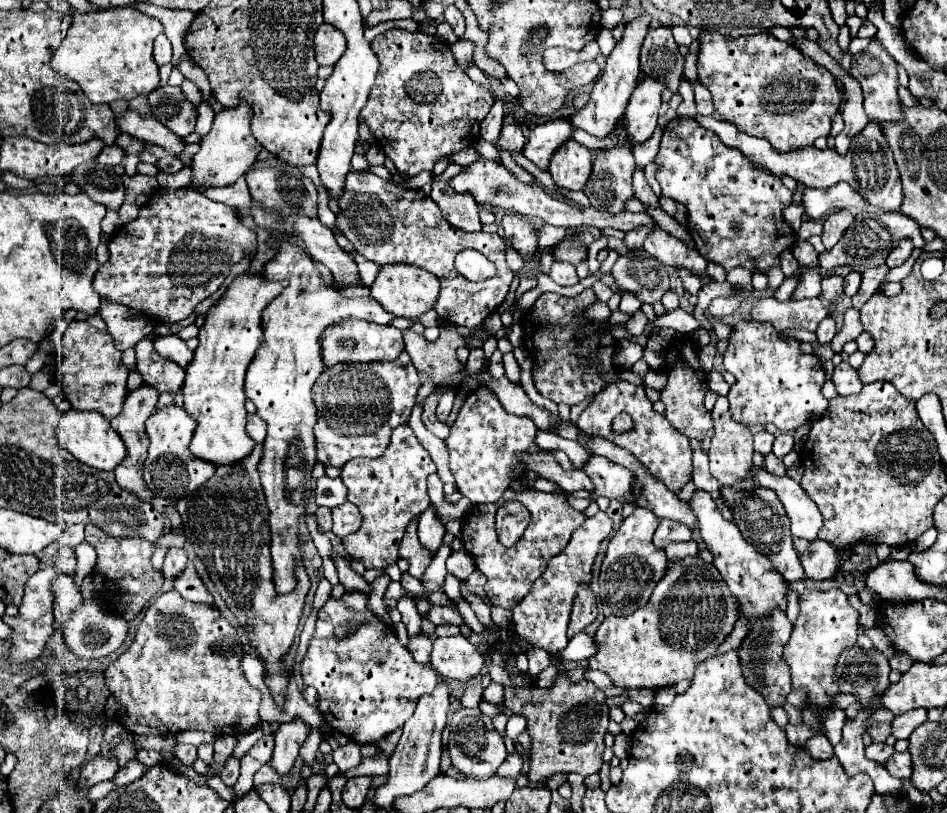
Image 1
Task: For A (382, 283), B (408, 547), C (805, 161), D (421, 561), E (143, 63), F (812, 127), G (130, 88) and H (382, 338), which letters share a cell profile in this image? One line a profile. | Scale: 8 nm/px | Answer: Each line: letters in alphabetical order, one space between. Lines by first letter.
A
B D
C
E G
F
H

